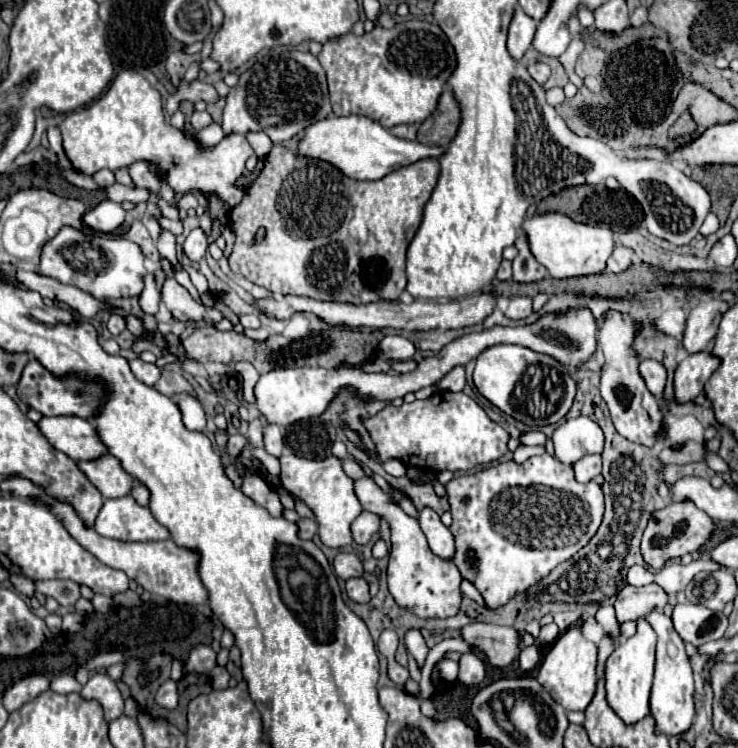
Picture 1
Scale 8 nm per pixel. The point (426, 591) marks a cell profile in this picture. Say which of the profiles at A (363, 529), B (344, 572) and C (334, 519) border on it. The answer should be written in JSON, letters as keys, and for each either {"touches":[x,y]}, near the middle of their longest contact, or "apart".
{"A":{"touches":[372,512]},"B":"apart","C":{"touches":[356,497]}}

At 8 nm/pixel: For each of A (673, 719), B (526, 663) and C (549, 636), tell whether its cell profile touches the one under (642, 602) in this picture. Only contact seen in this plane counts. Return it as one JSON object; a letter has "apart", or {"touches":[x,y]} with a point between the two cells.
{"A":{"touches":[653,610]},"B":"apart","C":"apart"}

